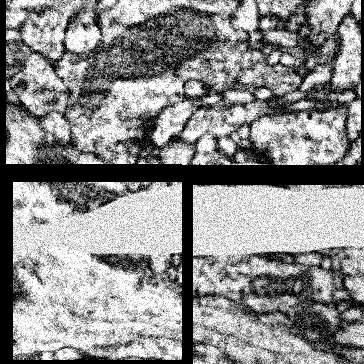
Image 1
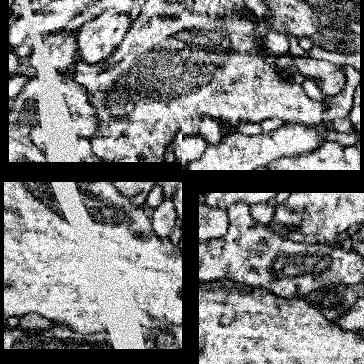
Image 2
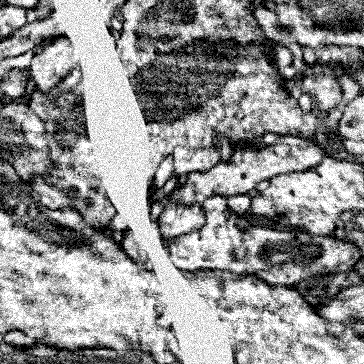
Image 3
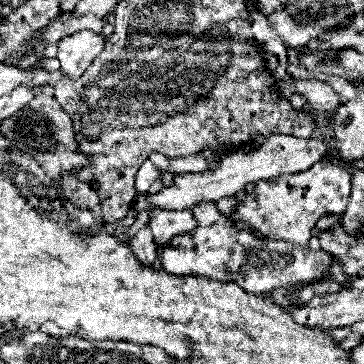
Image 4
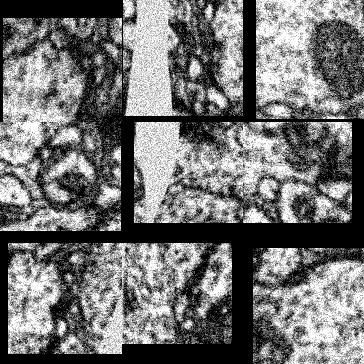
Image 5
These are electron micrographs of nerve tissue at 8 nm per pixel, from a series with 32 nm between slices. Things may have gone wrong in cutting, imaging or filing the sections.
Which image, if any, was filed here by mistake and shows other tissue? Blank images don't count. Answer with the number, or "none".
5

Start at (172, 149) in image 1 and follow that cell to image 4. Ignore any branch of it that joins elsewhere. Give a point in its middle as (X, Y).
(164, 225)

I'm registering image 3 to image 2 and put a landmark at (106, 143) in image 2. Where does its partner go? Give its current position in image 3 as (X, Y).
(56, 175)

